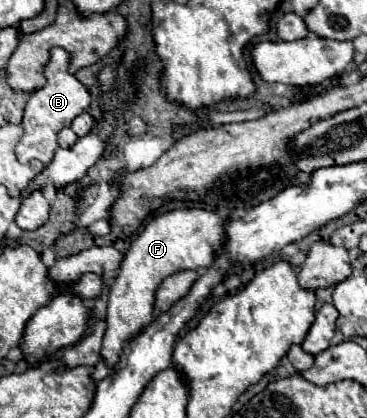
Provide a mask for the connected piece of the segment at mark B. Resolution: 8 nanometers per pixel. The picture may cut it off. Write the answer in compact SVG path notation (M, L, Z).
M52 48L48 64L44 64L46 84L42 88L34 90L26 102L24 118L22 118L24 134L16 146L16 156L22 164L28 164L30 160L40 160L40 162L48 164L54 158L54 152L58 148L56 134L62 128L70 126L70 122L90 106L88 90L68 72L68 60L70 60L70 56L66 50Z

